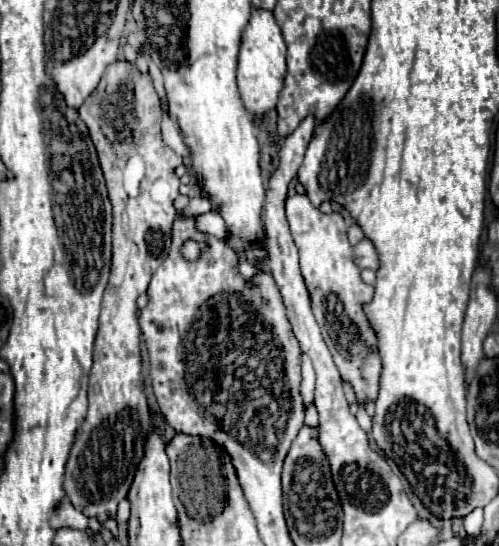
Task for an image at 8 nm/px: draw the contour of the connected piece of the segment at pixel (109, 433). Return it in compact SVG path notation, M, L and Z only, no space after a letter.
M115 61L107 67L107 73L97 85L97 91L93 91L93 95L83 103L79 117L85 121L91 141L97 149L99 163L107 181L109 199L113 205L113 261L109 283L101 303L93 367L89 373L89 413L85 417L85 423L81 425L81 431L67 461L65 491L77 511L87 517L95 517L99 519L99 523L103 523L115 517L117 503L127 497L137 465L143 457L145 439L151 431L151 413L141 377L139 315L135 301L141 293L147 291L153 271L165 261L169 253L171 225L175 215L173 199L179 195L181 185L179 177L175 175L175 167L183 161L161 139L161 107L151 77L147 73L137 71L129 61Z

